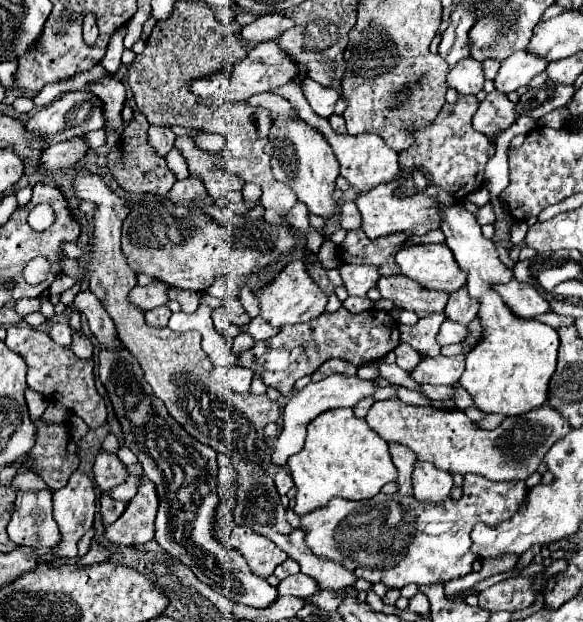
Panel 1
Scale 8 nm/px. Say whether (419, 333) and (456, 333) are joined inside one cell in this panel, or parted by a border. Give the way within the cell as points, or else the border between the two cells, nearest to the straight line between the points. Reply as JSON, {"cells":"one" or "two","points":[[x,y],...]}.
{"cells":"two","points":[[441,347],[436,342],[436,338],[440,326],[444,323],[444,320],[447,317]]}

